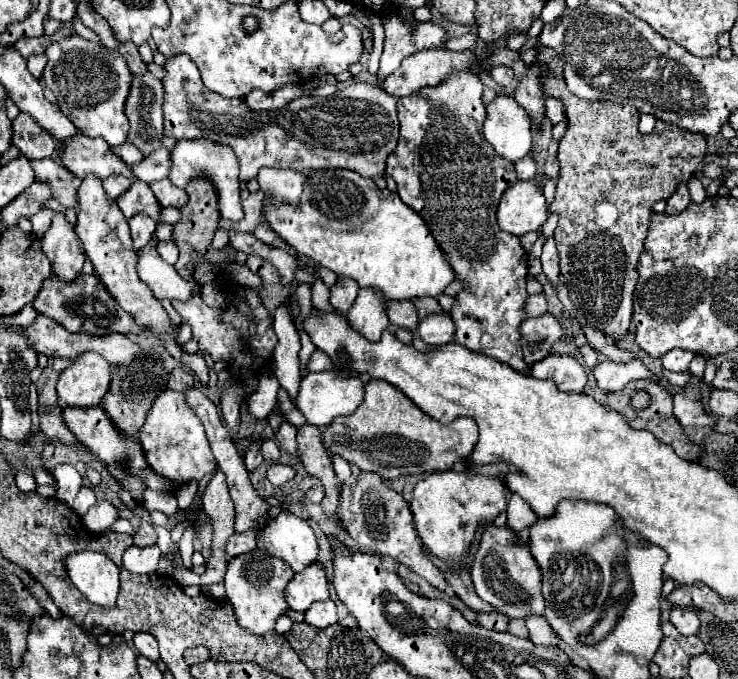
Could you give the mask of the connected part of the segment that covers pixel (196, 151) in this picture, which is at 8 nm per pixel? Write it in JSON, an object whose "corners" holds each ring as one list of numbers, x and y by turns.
{"corners":[[178,140,174,150,172,150,172,168,170,168,170,182,176,184,178,188,186,188,186,184,198,176,206,174,218,192,218,208,222,218,238,222,244,218,242,204,240,204,240,186,238,186,238,164,236,156,228,146,222,144,208,144,208,140]]}

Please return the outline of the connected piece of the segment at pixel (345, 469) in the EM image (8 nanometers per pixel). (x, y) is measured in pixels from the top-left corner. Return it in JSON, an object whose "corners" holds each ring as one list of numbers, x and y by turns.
{"corners":[[333,456,331,460,333,468,339,479,338,492,340,492,344,482,352,475,352,472,348,462,346,462,343,458,340,458,340,456]]}

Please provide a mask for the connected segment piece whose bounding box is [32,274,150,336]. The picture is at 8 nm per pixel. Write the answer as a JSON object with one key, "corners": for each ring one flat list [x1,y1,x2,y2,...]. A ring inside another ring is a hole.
{"corners":[[82,274,78,280,72,280,72,284,60,284,56,276,46,278,32,306,36,312,56,320,58,324,64,324,64,328,68,328,70,332,92,332,92,334,120,332,126,336,136,336,136,334,148,336,150,334,146,328,138,326,132,320,132,316,114,302,114,298,104,290,104,286,94,276,86,276,86,274],[94,282,96,286,92,286],[108,310,116,310,116,312,108,312]]}

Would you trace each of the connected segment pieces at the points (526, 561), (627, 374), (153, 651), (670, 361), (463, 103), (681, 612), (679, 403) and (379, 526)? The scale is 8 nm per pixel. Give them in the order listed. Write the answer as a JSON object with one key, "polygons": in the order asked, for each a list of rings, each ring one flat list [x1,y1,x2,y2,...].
{"polygons":[[[488,526,484,530,478,552,472,558,470,574,474,592,492,608,506,614,508,618,526,618,528,614,544,612,544,598,540,592,540,582,542,582,540,568,532,558,530,548,522,546,518,542,518,536,510,528]],[[638,359,628,362,628,364,618,364,618,362,612,362,612,360,604,360,592,372,594,372,594,378,596,378,598,386,604,392,618,392,630,380,653,378,653,374]],[[134,634,134,648,138,654,144,654,150,660,158,660,158,642,152,634]],[[672,350,670,354,662,356,662,366,670,372,686,372,688,364,692,362,696,354,688,352,688,350]],[[452,72,442,84,434,86,434,88,422,88,420,92,408,96,408,98,400,98,398,100,398,118,400,118,400,142,398,142,398,148,394,154,388,156,388,176,392,176,398,184,398,196,402,198,404,204,408,204,424,222,426,226,430,228,434,240,438,242,438,246,442,248,442,252,446,254,454,274,456,274,456,280,460,280,464,284,464,290,460,290,454,298,454,306,450,310,450,316,456,324,456,334,454,334,454,340,466,348,472,348,474,352,478,354,486,354,486,356,492,356,496,360,502,360,504,364,508,364,510,368,518,370,518,372,524,372,528,374,528,364,524,362,522,358,522,346,520,346,520,324,526,316,524,312,524,304,528,300,528,292,526,292,526,276,528,276,528,252,522,248,518,236,512,236,512,234,506,234,498,228,496,224,496,208,498,208,498,202,502,198,502,192,506,188,510,188,512,184,516,184,516,172,514,172,514,162,510,160,504,160,502,156,496,156,494,148,484,140,484,134,482,134,482,124,484,124,484,118,486,118,486,108,482,104,482,82,476,74,472,72]],[[674,606,670,612,670,622,678,628,680,634,684,636,692,636,696,634,700,620,696,616,696,612,692,608,682,608,682,606]],[[692,376,690,384,684,388,684,392,674,398,674,416,686,428,696,428,696,426,709,426,713,428,717,424,715,418,709,414,704,414,704,408,700,404,698,378]],[[362,472,358,478,350,478,342,488,340,500,342,500,340,520,346,526,346,530,350,532,350,536,360,544,362,550,376,552,380,556,390,556,396,562,414,568,414,572,418,576,428,580,440,592,450,590,442,572,428,558,424,558,424,554,420,550,420,542,416,536,416,528,414,528,414,520,412,520,408,502,404,500,404,496,400,492,388,488,388,484,378,474]]]}

